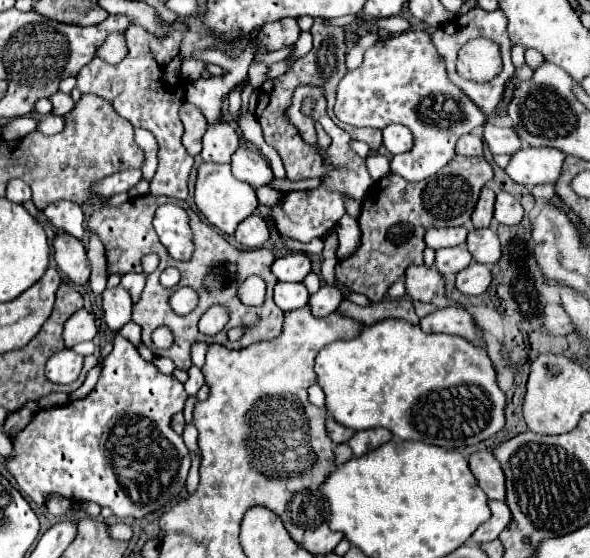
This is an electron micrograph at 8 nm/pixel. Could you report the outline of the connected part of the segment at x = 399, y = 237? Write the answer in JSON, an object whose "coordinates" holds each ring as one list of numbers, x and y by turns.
{"coordinates":[[457,154,439,174,427,180,407,182,401,176,387,174,383,180,375,182,363,198,359,214,359,226,363,232,361,244,353,256,337,262,337,282,353,292,365,294,371,302,379,302,409,266,423,264,423,236,429,228,469,224,479,200,479,190,491,178,493,168,483,156,467,158]]}

